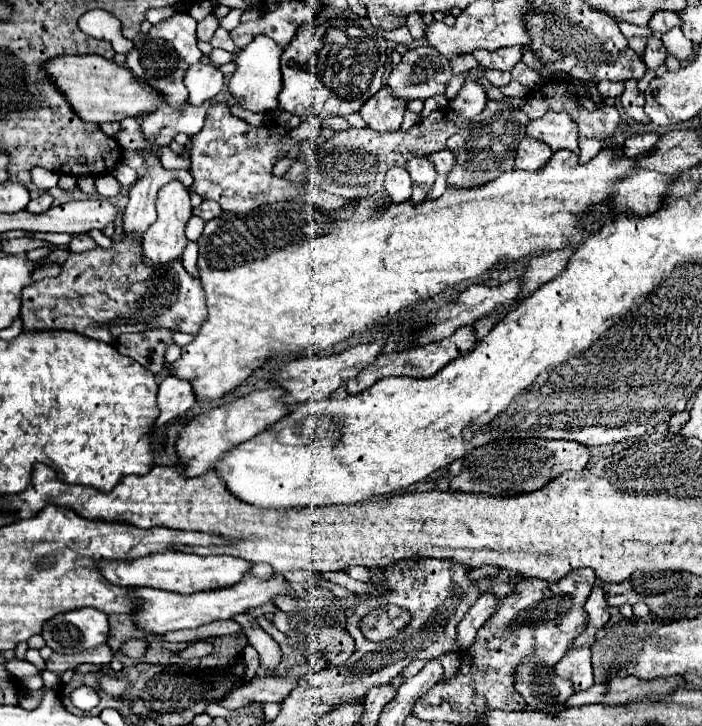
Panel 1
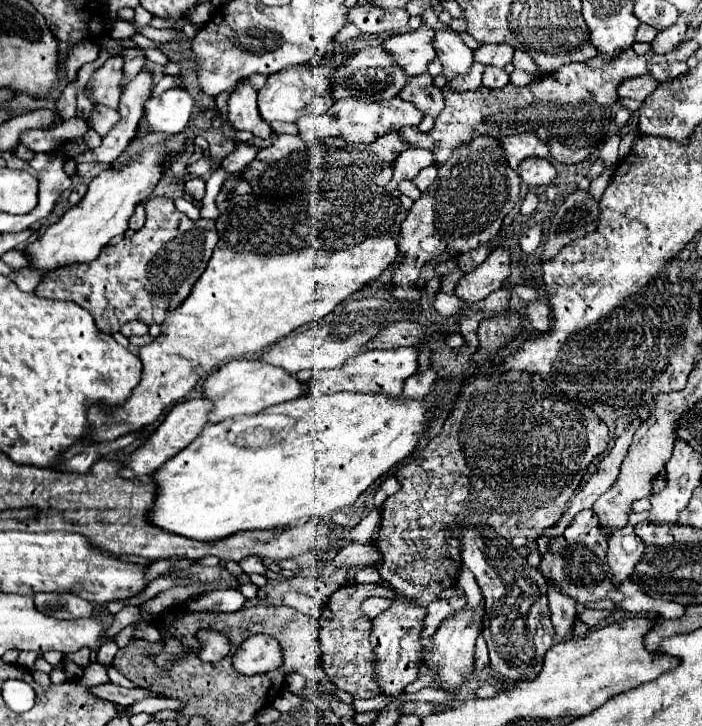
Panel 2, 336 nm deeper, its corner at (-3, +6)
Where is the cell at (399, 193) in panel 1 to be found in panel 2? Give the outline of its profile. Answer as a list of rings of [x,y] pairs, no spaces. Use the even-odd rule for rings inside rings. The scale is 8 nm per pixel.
[[[410,148],[404,154],[400,154],[394,162],[394,176],[390,180],[390,184],[386,186],[388,190],[394,190],[402,180],[412,180],[424,166],[434,164],[434,156],[428,150],[422,148]]]

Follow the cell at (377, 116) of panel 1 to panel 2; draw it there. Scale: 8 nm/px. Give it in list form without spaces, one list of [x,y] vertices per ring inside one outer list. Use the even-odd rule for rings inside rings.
[[[400,96],[392,100],[380,100],[380,102],[350,98],[350,100],[336,100],[326,114],[300,118],[296,124],[300,126],[300,134],[308,142],[316,142],[326,136],[342,136],[342,138],[348,138],[350,142],[374,142],[374,138],[388,134],[392,130],[400,130],[404,126],[418,126],[422,116],[424,114],[416,106],[412,106],[412,102],[406,102]]]

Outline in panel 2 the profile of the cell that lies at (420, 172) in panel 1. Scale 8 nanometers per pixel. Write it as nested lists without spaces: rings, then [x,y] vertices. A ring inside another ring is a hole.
[[[404,180],[404,182],[400,182],[398,190],[400,190],[402,194],[406,194],[408,198],[412,198],[412,200],[418,200],[418,198],[422,196],[422,192],[418,190],[418,186],[416,186],[412,180]]]

